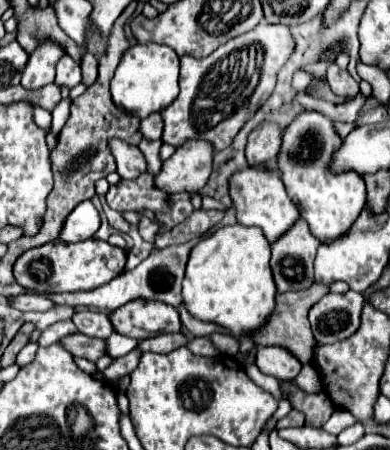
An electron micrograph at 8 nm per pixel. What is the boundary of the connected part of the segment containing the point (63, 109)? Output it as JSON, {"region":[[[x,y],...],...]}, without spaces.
{"region":[[[70,98],[62,99],[53,110],[51,123],[52,132],[60,133],[60,130],[62,130],[70,115],[71,102]]]}

